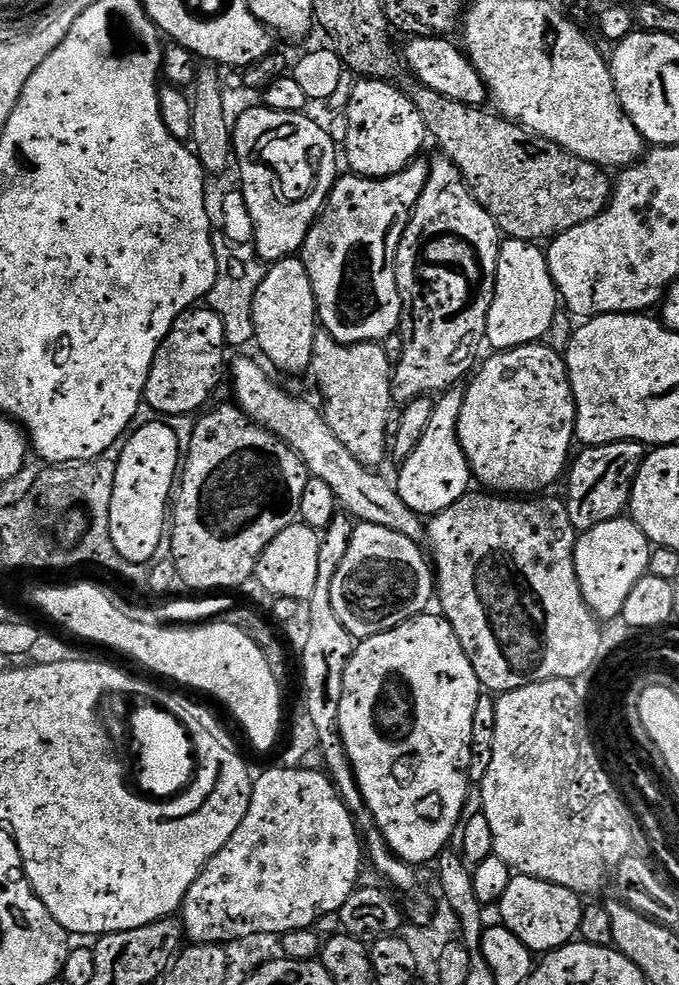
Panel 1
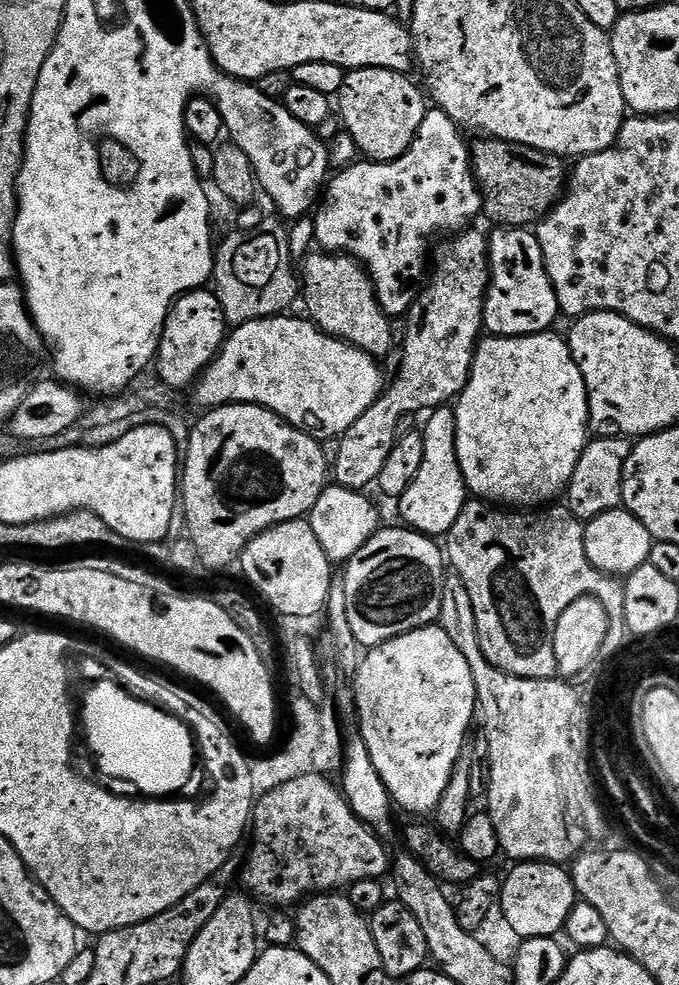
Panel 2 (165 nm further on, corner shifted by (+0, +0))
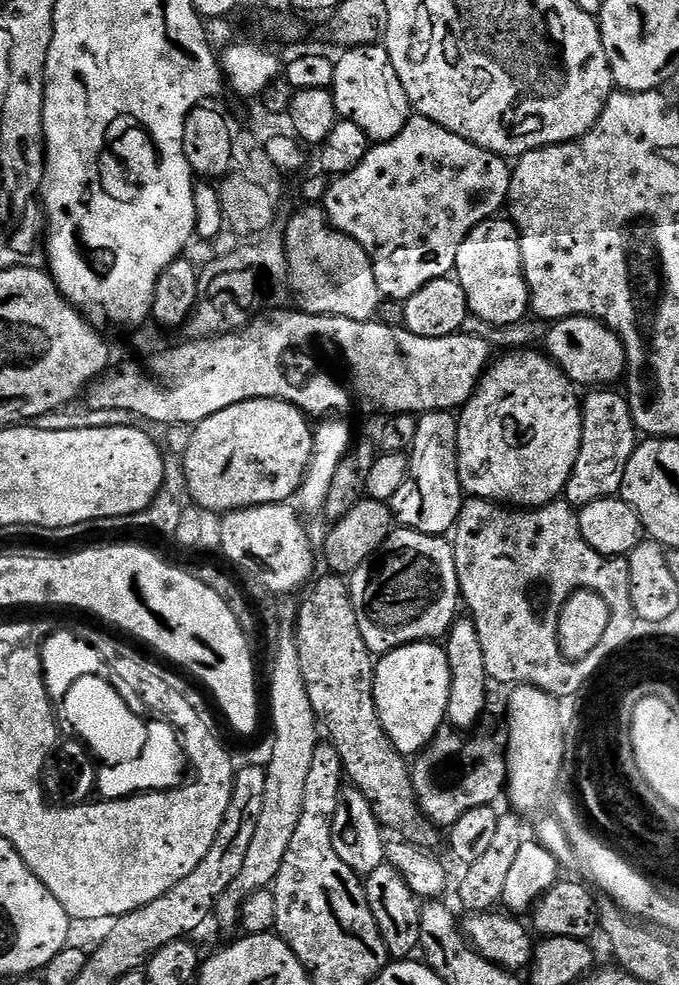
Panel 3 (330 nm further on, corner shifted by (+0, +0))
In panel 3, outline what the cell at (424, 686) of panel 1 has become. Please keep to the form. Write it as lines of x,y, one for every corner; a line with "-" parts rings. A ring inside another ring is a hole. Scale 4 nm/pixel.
436,642
404,644
392,652
385,652
375,661
376,681
374,698
378,718
390,738
390,742
405,757
412,758
431,744
441,728
445,727
450,702
450,666
443,647

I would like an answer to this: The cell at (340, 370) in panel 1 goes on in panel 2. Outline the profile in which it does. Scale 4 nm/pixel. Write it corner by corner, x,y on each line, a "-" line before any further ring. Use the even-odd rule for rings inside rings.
313,250
303,257
302,263
298,268
298,280
302,285
302,304
304,300
304,308
306,311
307,319
311,320
317,328
321,328
324,333
328,336
334,336
337,340
345,340
346,343
352,344
355,348
360,348
363,352
368,352
369,355
384,358
384,355
392,348
392,324
393,321
388,315
382,310
382,306
376,300
376,287
372,284
372,277
368,275
365,267
360,261
353,258
353,256
345,256
343,254
333,254
327,250

